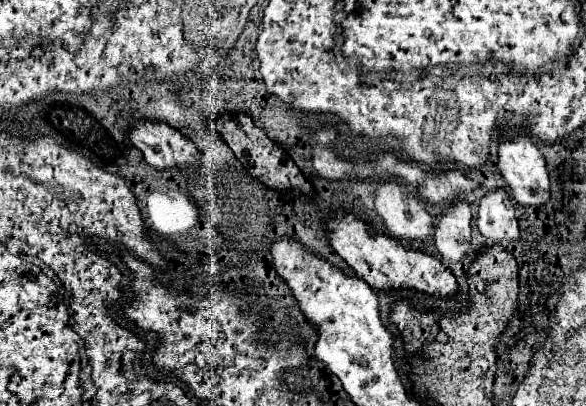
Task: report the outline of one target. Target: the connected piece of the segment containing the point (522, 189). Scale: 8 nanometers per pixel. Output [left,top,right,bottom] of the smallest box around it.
[497,137,551,207]

